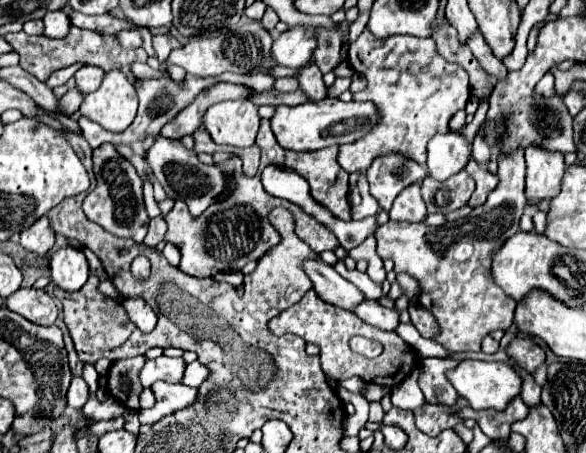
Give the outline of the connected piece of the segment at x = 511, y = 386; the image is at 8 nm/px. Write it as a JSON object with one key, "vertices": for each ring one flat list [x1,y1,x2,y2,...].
{"vertices":[[463,359,453,371,449,371,449,381,461,397,469,401,473,409,495,409,503,411,509,405,509,399,515,399,521,393,521,377,517,369,509,363,499,361,473,361]]}

